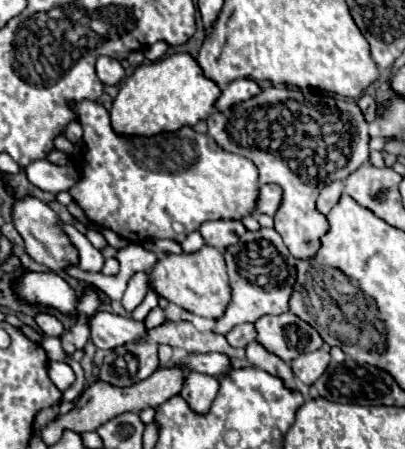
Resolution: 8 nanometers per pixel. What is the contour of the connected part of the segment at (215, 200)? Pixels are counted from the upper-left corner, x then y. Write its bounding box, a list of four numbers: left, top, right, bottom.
[70,101,260,243]

